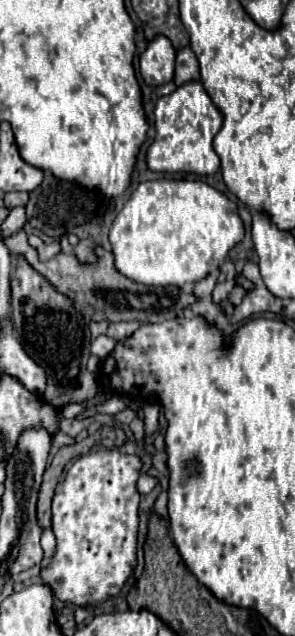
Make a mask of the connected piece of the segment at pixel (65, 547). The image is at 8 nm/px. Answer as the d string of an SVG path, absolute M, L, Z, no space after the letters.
M98 449L76 457L64 481L58 483L52 501L56 551L46 571L40 571L40 577L60 601L80 607L106 601L118 595L134 573L140 519L140 493L136 481L140 469L142 461L138 455Z

